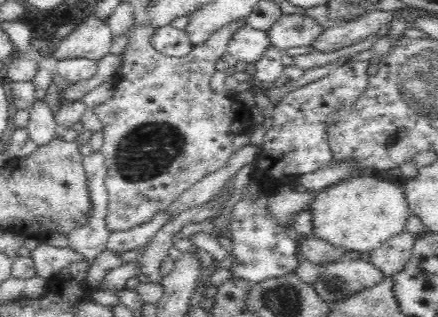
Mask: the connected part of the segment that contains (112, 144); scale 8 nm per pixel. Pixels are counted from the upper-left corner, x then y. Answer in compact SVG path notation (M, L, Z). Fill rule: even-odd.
M247 18L221 27L205 43L193 46L185 57L180 58L167 57L152 46L152 35L157 27L134 25L127 31L129 42L123 52L121 71L113 82L114 96L91 109L103 122L104 144L100 152L105 156L107 164L106 223L109 232L129 231L151 221L152 217L167 209L181 193L229 161L234 152L233 139L250 126L252 113L243 102L228 96L226 92L216 93L211 88L210 80L216 73L217 59L228 51L232 35L245 25ZM171 161L175 161L175 171L171 175L165 175Z

